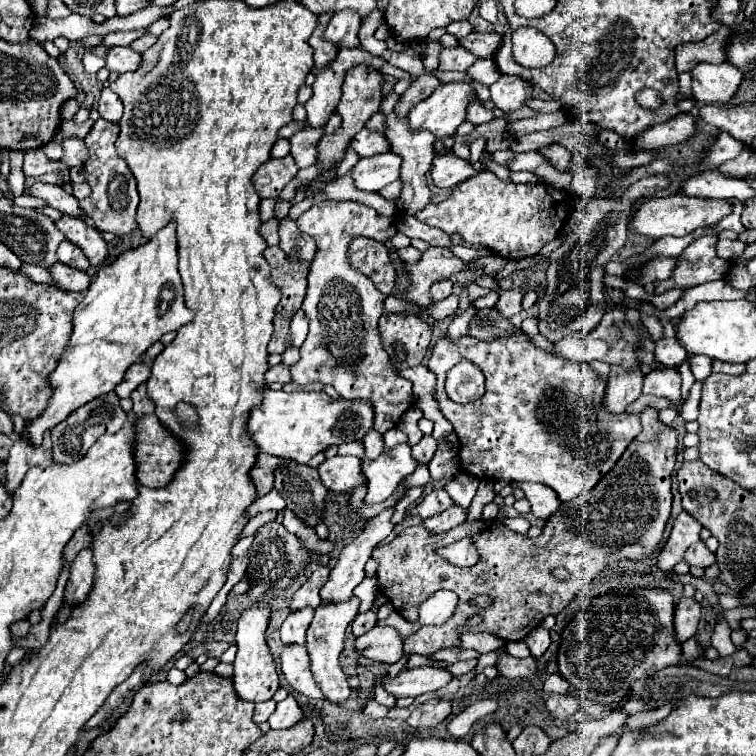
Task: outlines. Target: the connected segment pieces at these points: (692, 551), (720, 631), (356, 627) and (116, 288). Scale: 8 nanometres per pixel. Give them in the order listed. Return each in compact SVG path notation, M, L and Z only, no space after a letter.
M702 540L696 542L694 546L690 546L690 548L686 550L686 554L684 554L684 562L686 562L688 566L706 568L706 566L714 564L714 560L716 560L716 556L706 548L706 544L704 544Z
M722 618L712 634L712 646L718 650L720 656L730 656L736 652L732 640L730 640L730 634L732 634L732 628L728 626L728 622Z
M376 606L376 610L368 610L368 612L364 612L364 614L358 614L356 618L354 618L354 622L352 622L352 634L354 636L362 636L362 634L366 634L370 628L374 628L376 626L376 614L378 614L378 606Z
M168 222L162 230L158 230L146 244L138 248L128 248L110 264L102 264L86 290L84 300L74 310L74 330L70 342L58 362L54 374L50 374L50 384L54 386L54 394L50 398L50 406L42 412L40 418L32 420L26 426L26 434L32 444L40 446L46 430L60 424L70 412L78 406L90 402L92 398L112 392L118 382L122 382L124 372L132 362L136 362L148 346L158 342L166 332L178 330L186 322L192 320L192 312L184 304L184 286L178 272L178 244L176 244L176 228L174 222Z

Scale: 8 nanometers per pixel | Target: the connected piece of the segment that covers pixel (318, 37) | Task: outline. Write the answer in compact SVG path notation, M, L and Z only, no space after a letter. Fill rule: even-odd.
M320 14L320 24L310 38L310 46L314 48L314 62L316 66L322 66L322 68L326 68L338 54L338 46L332 46L330 42L322 42L322 30L326 28L326 22L330 18L332 18L330 14Z

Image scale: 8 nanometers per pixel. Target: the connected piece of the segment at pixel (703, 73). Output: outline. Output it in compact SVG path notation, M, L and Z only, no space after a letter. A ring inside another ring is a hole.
M702 62L694 66L692 74L692 92L694 98L706 104L724 104L732 98L738 84L742 82L742 72L728 62L708 64Z

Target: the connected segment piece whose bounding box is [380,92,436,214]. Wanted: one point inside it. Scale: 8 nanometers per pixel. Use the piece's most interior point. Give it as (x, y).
(416, 148)

